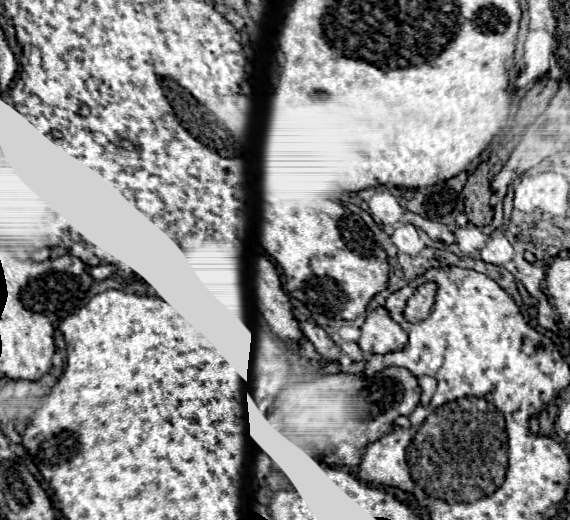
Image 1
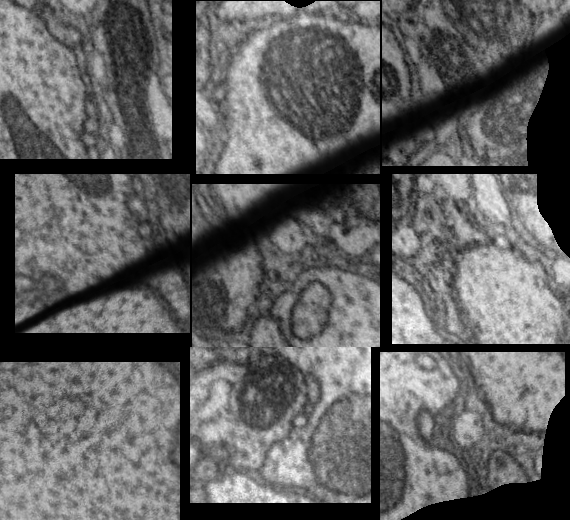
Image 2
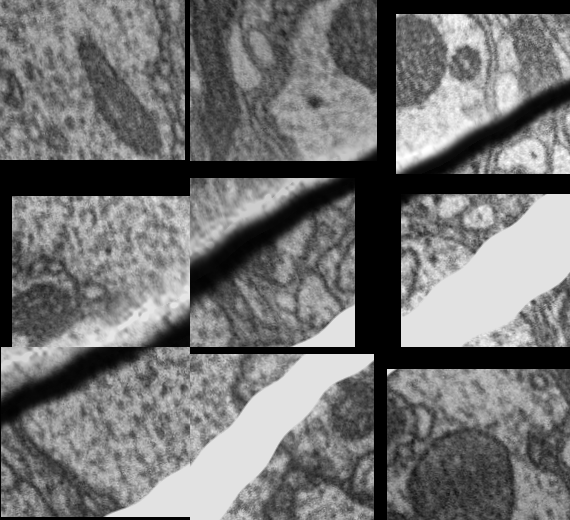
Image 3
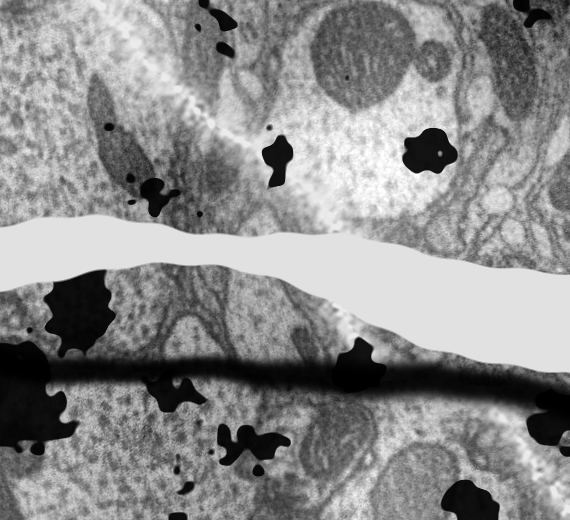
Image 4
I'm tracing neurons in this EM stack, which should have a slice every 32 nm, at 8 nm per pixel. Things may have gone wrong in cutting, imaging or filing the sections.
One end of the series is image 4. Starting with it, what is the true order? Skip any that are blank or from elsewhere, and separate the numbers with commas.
4, 2, 3, 1

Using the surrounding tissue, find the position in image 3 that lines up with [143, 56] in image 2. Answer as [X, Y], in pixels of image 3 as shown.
[226, 4]

